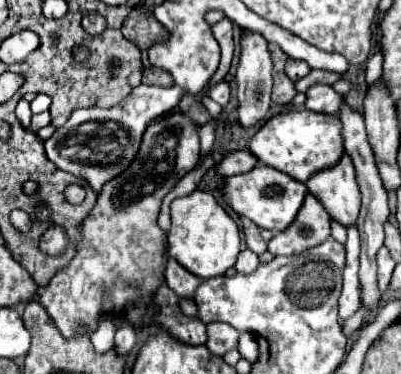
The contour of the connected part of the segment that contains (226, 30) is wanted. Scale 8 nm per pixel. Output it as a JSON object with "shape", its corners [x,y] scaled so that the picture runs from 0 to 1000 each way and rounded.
{"shape":[[[556,48],[551,59],[526,70],[526,86],[531,86],[536,107],[551,123],[551,171],[546,171],[546,187],[531,198],[516,235],[486,259],[496,278],[504,278],[501,262],[506,251],[516,254],[524,235],[561,214],[561,203],[571,198],[571,182],[576,182],[576,160],[581,160],[581,59]]]}

